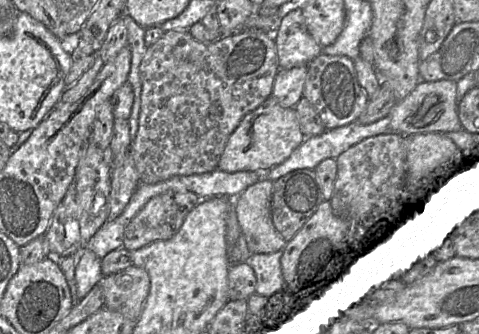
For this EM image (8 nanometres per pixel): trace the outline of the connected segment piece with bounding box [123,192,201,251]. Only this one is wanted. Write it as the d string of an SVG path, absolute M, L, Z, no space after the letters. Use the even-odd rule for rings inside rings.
M192 192L165 193L152 198L132 219L124 231L123 247L128 251L143 248L153 242L171 239L200 198Z

